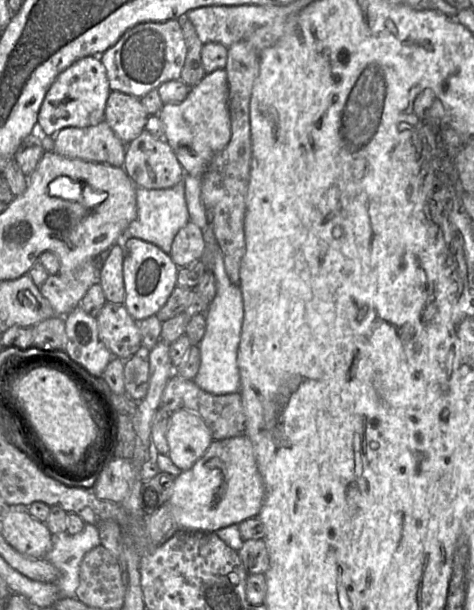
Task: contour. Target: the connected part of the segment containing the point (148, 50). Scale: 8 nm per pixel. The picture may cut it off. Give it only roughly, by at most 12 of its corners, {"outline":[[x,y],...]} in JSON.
{"outline":[[180,19],[134,26],[100,58],[112,91],[180,79]]}

